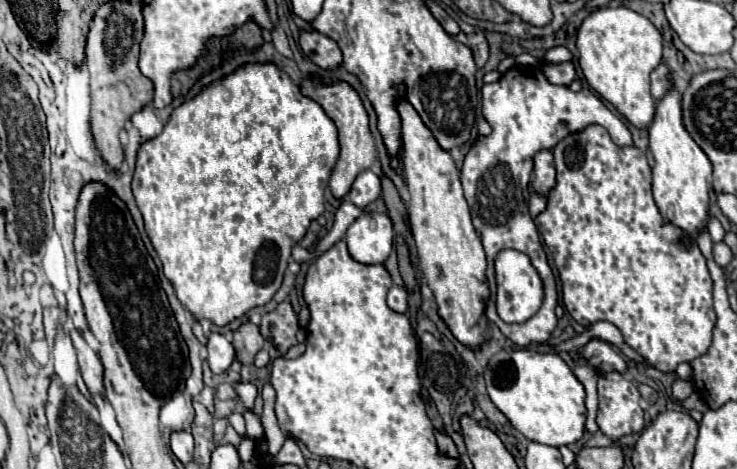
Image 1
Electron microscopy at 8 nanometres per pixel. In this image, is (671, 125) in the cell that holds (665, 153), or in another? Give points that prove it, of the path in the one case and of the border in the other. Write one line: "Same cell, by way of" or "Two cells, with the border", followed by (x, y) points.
Same cell, by way of (664, 152)

